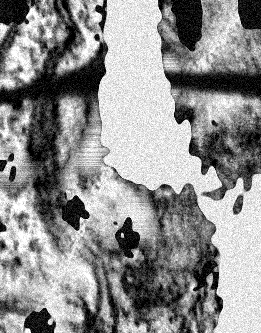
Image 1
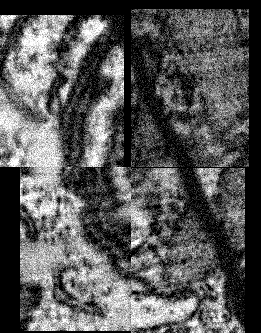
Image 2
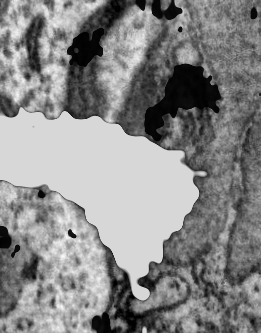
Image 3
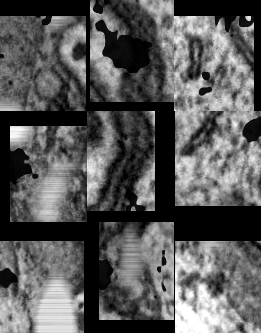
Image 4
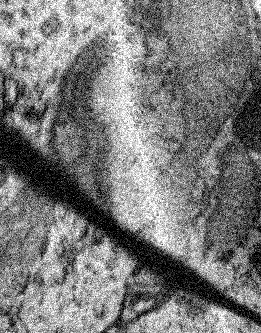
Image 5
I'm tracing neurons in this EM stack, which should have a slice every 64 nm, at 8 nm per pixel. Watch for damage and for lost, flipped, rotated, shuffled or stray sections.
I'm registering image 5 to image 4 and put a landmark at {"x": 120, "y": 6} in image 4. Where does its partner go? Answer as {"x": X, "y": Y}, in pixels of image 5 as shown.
{"x": 92, "y": 45}

